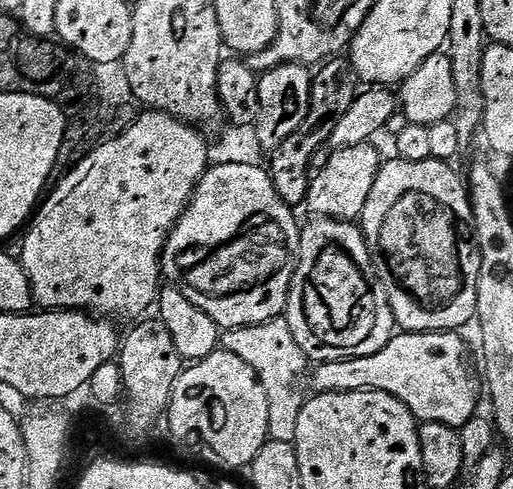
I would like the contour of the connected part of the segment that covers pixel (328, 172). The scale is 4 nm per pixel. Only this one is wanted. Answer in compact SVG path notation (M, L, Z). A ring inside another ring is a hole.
M367 142L360 146L331 151L326 165L319 172L317 169L313 173L306 204L314 211L315 217L351 222L361 217L364 202L368 202L368 194L372 194L372 182L376 182L378 169L384 163L383 157L378 157L378 152L372 145L373 143Z

